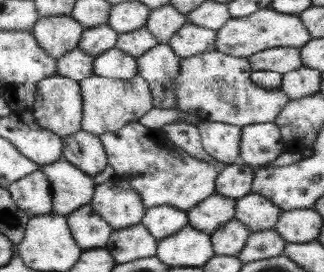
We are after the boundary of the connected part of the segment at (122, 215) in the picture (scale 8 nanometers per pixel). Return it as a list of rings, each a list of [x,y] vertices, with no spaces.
[[[110,178],[102,184],[95,184],[89,202],[92,210],[102,218],[112,230],[134,226],[140,222],[145,208],[140,195],[120,178]]]

